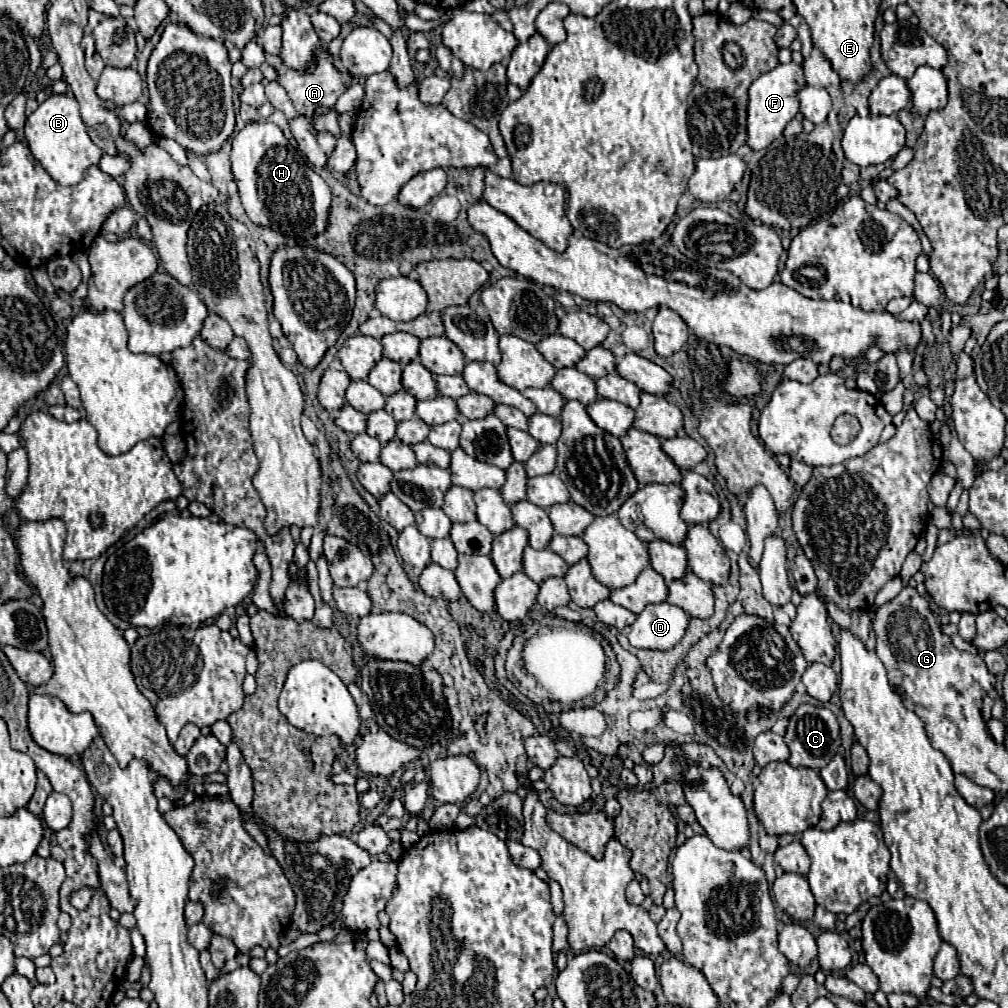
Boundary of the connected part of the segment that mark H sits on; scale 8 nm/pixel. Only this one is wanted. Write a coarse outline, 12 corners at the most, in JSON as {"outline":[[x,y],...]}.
{"outline":[[275,123],[233,139],[253,223],[291,239],[325,229],[331,191]]}

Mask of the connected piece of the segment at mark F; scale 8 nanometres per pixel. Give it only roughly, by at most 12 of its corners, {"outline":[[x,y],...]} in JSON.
{"outline":[[799,63],[749,87],[747,143],[769,147],[799,113]]}

